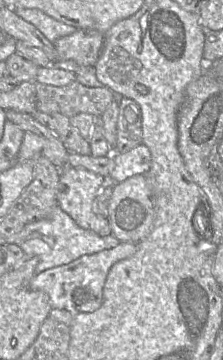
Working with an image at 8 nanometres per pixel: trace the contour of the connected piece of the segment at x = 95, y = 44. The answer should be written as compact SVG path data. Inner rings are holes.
M77 29L54 42L60 58L73 60L80 66L94 66L104 45L104 34L91 29Z

